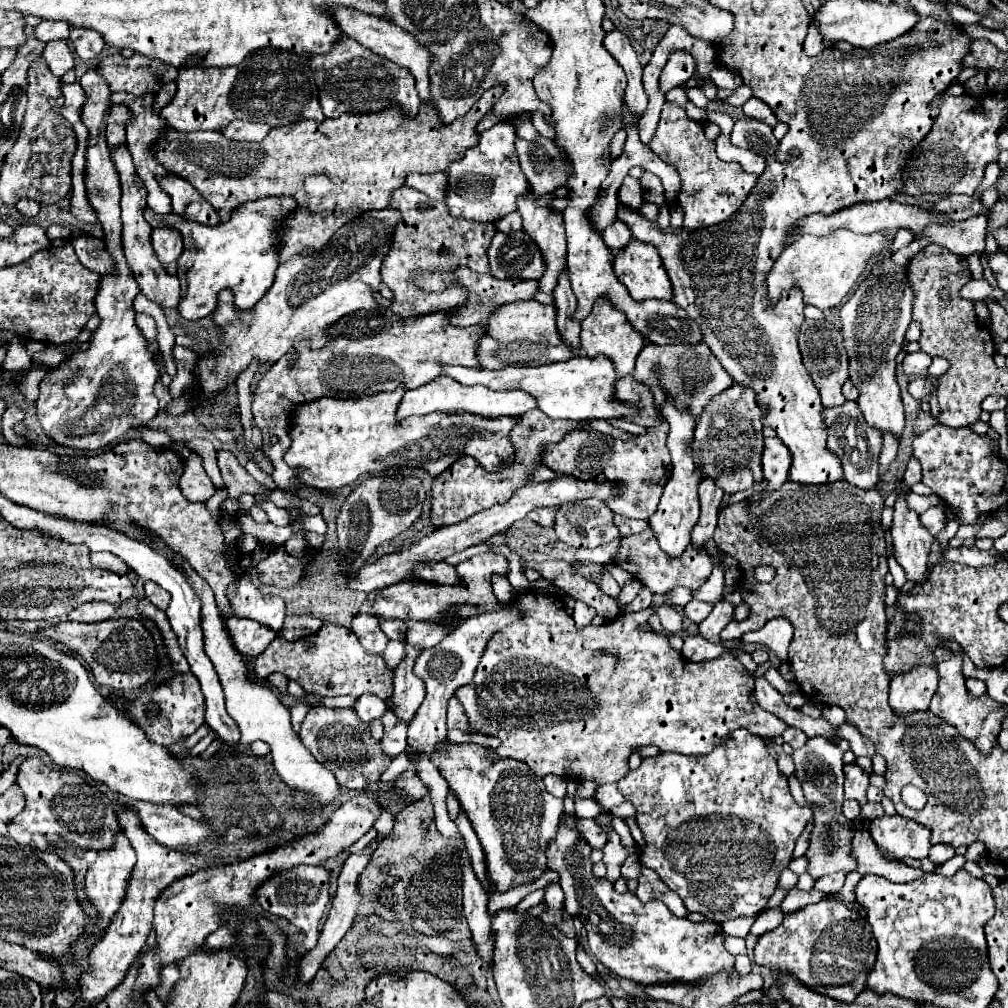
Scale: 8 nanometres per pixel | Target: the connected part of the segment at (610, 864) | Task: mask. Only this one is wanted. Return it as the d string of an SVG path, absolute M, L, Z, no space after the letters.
M599 815L597 817L597 823L605 823L605 827L609 827L609 831L611 831L611 839L607 841L607 847L603 849L603 863L607 865L607 879L611 883L615 883L621 877L621 871L619 869L621 869L623 861L629 857L629 853L623 847L619 835L611 829L611 823L609 823L609 819L605 815Z

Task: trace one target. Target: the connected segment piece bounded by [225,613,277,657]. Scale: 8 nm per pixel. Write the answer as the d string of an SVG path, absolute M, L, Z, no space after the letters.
M229 613L229 617L225 619L229 635L235 643L235 647L239 649L239 653L247 655L247 657L255 657L261 655L267 647L267 643L271 643L277 633L273 629L267 629L261 623L255 623L251 619L239 619L233 613Z

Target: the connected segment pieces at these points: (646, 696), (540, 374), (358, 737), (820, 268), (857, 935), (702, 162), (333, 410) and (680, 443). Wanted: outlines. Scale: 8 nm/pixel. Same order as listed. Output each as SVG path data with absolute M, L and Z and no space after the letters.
M527 591L525 595L519 595L515 601L523 611L525 611L525 619L501 629L499 633L495 633L491 637L491 641L485 647L485 653L481 657L481 663L475 671L475 679L459 689L455 693L455 697L461 701L461 705L467 711L467 717L471 719L471 723L475 723L475 727L479 727L479 731L491 731L493 737L501 739L501 745L497 747L497 757L503 759L515 759L521 761L525 765L529 765L529 769L539 775L545 777L549 773L559 775L559 777L573 777L573 779L595 779L597 785L601 783L617 783L623 775L627 775L627 759L633 747L639 745L655 745L659 747L659 751L677 751L683 755L705 755L709 751L713 751L717 745L721 745L723 741L727 741L731 737L733 731L737 729L747 729L753 735L761 737L761 739L773 739L777 735L783 735L783 731L787 729L787 723L781 721L779 717L771 715L769 711L765 711L763 707L759 707L757 703L751 703L749 697L753 693L753 679L745 675L745 667L731 655L721 655L717 659L711 661L703 661L703 663L693 663L681 657L681 653L673 651L669 647L669 641L663 633L647 633L647 631L639 631L637 625L645 623L651 617L651 609L643 609L639 613L627 613L623 617L619 617L613 623L605 623L601 627L585 627L583 631L577 631L573 625L571 615L567 615L563 599L557 595L543 595L537 591Z
M573 357L563 363L551 363L541 367L507 367L501 371L489 369L467 369L467 367L445 367L445 375L465 385L485 385L489 389L523 389L533 395L539 409L551 419L613 419L639 415L639 407L633 407L615 395L615 363L605 357Z
M323 705L311 707L303 719L299 737L311 755L335 775L339 785L347 789L367 789L379 781L391 763L391 757L383 753L381 743L371 737L369 725L359 719L355 709L331 709Z
M839 229L827 237L801 235L795 243L785 247L785 251L779 255L773 269L769 271L769 277L767 277L769 297L775 301L779 299L781 291L797 285L805 293L807 305L815 305L819 309L833 309L855 287L869 259L877 253L887 251L891 243L893 239L887 233L857 235L853 231Z
M825 899L817 905L787 913L777 929L757 939L753 955L761 967L777 971L779 975L793 975L819 995L851 1003L865 989L867 975L875 963L877 943L867 919L861 919L861 915L845 903Z
M665 103L659 125L649 143L649 149L661 157L667 165L675 167L681 179L681 191L677 203L685 213L683 227L687 231L719 225L727 221L749 197L757 183L757 175L741 169L739 163L725 163L715 155L715 141L709 141L703 133L703 125L691 121L681 105Z
M399 385L395 391L385 391L385 393L377 393L371 397L355 397L355 399L323 397L323 399L305 403L303 407L297 407L295 417L293 417L293 433L291 433L293 443L285 455L285 461L291 467L303 467L301 481L307 487L339 489L343 485L355 483L363 475L375 477L375 475L381 475L385 469L393 469L393 467L419 467L435 477L443 473L451 463L455 463L459 455L469 455L477 459L481 467L487 467L487 471L489 469L495 471L503 457L513 455L513 447L509 445L509 431L515 425L513 417L487 419L487 417L473 415L473 413L435 411L429 415L407 417L399 421L397 407L403 395L405 395L405 387Z
M665 395L665 403L661 403L659 411L671 427L667 437L667 449L671 453L671 475L663 487L659 507L649 519L649 525L655 531L661 549L667 555L677 557L689 545L691 531L699 519L699 483L703 481L703 475L701 475L701 465L697 463L697 455L693 451L693 431L695 431L693 413L687 409L679 409L671 395Z

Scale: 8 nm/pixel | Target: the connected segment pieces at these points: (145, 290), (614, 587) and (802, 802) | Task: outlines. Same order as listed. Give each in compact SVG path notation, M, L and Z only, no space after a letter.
M117 145L113 151L113 161L119 173L119 181L121 181L121 221L123 221L123 253L125 259L129 263L129 269L135 277L135 281L139 283L139 289L143 295L147 295L149 301L159 303L161 307L177 307L179 299L181 299L181 291L179 291L179 279L169 275L161 263L155 259L155 253L151 249L151 225L145 221L143 217L143 209L145 209L145 199L147 199L147 189L143 187L135 165L131 161L131 153L127 149L127 145Z
M609 571L603 573L603 577L601 577L601 585L599 585L599 587L601 587L603 593L607 593L607 595L611 595L611 597L617 597L617 595L621 593L621 587L619 587L617 581L609 575Z
M791 776L788 779L788 782L789 782L790 792L793 798L795 799L795 801L800 806L809 807L811 810L813 810L814 807L812 806L812 804L808 803L802 795L802 788L801 788L801 784L799 783L799 780L795 776Z

